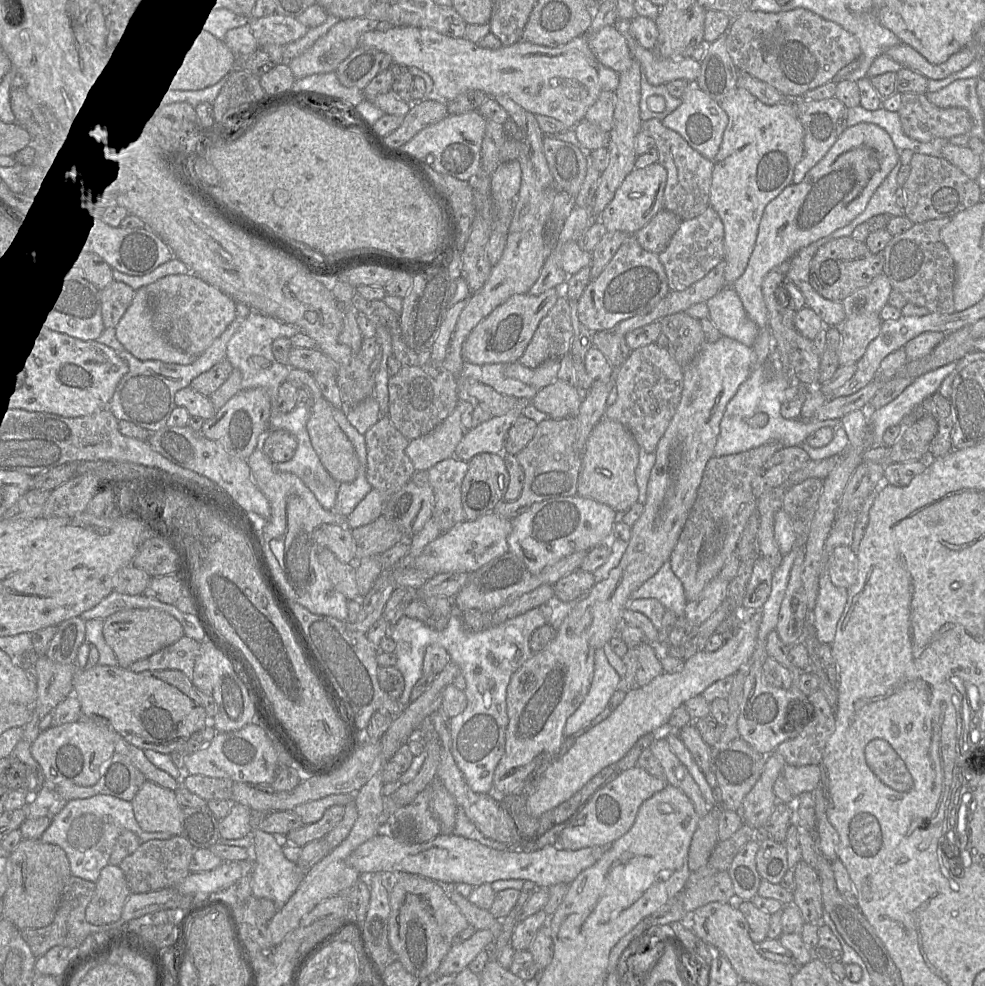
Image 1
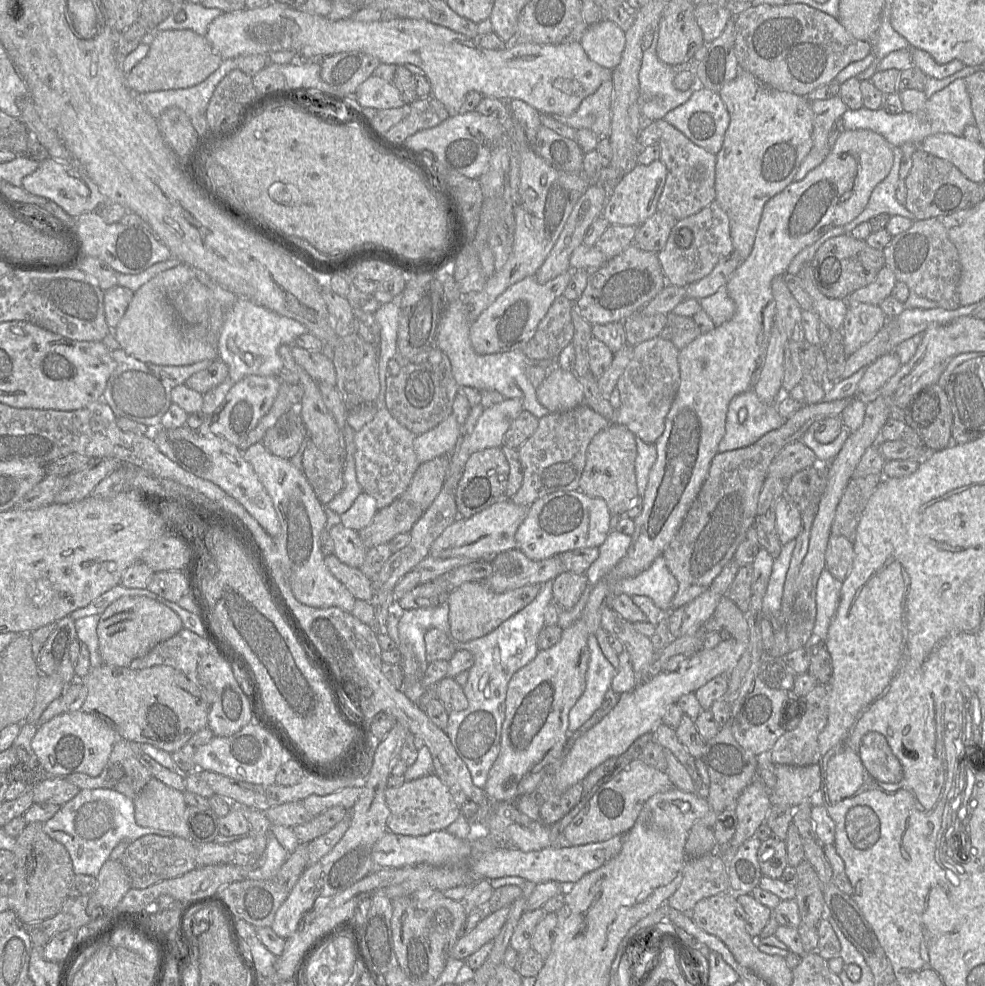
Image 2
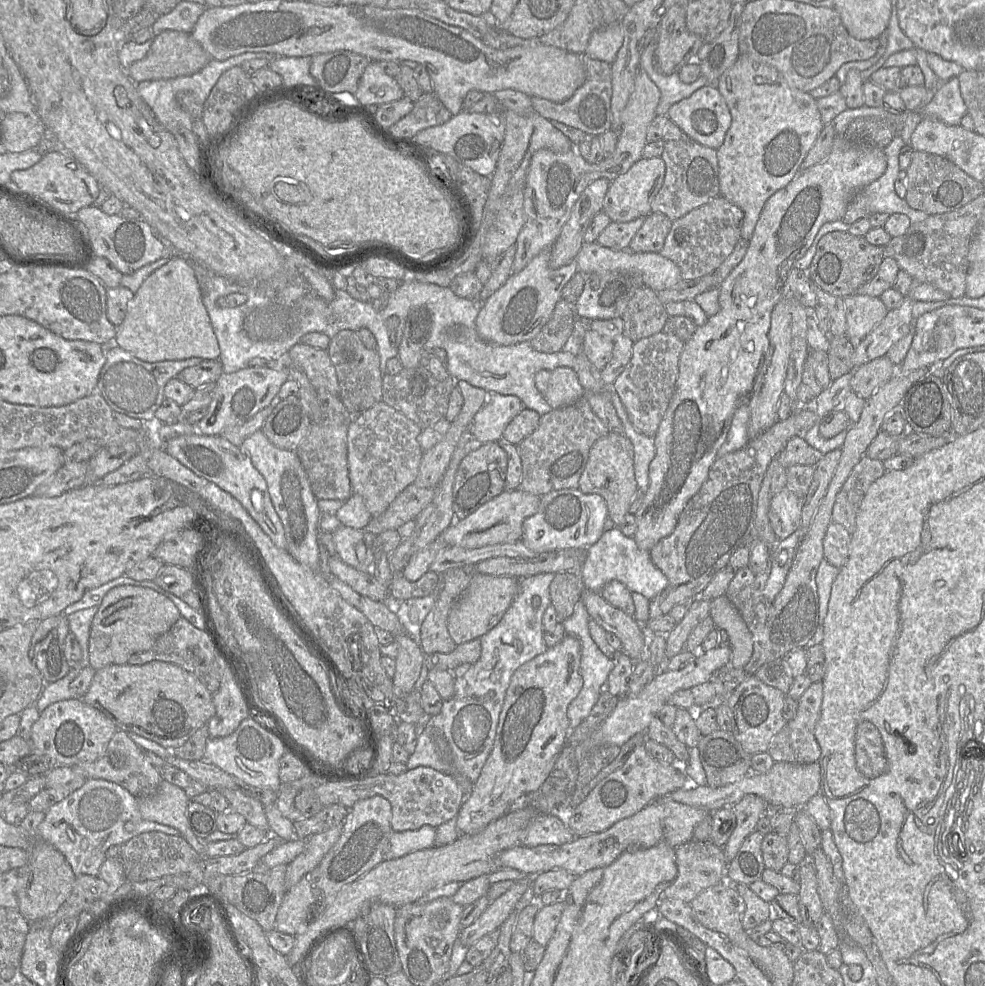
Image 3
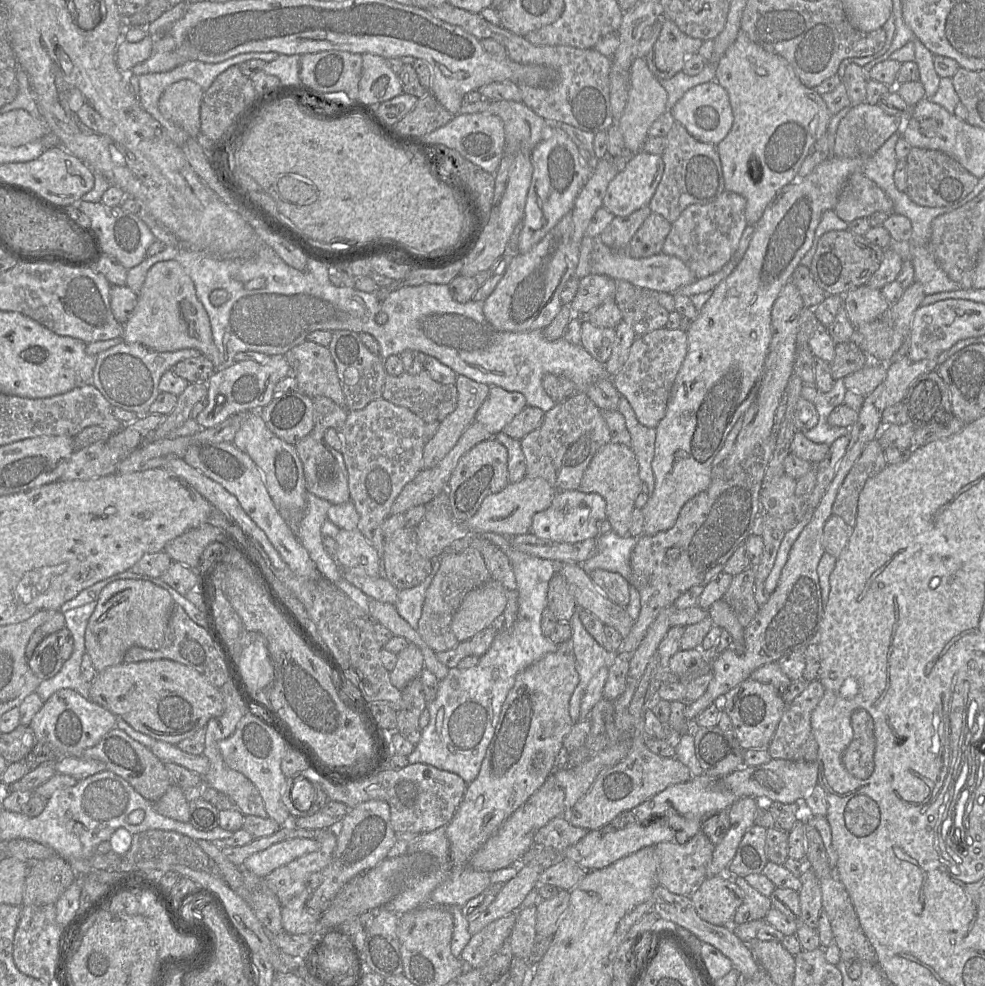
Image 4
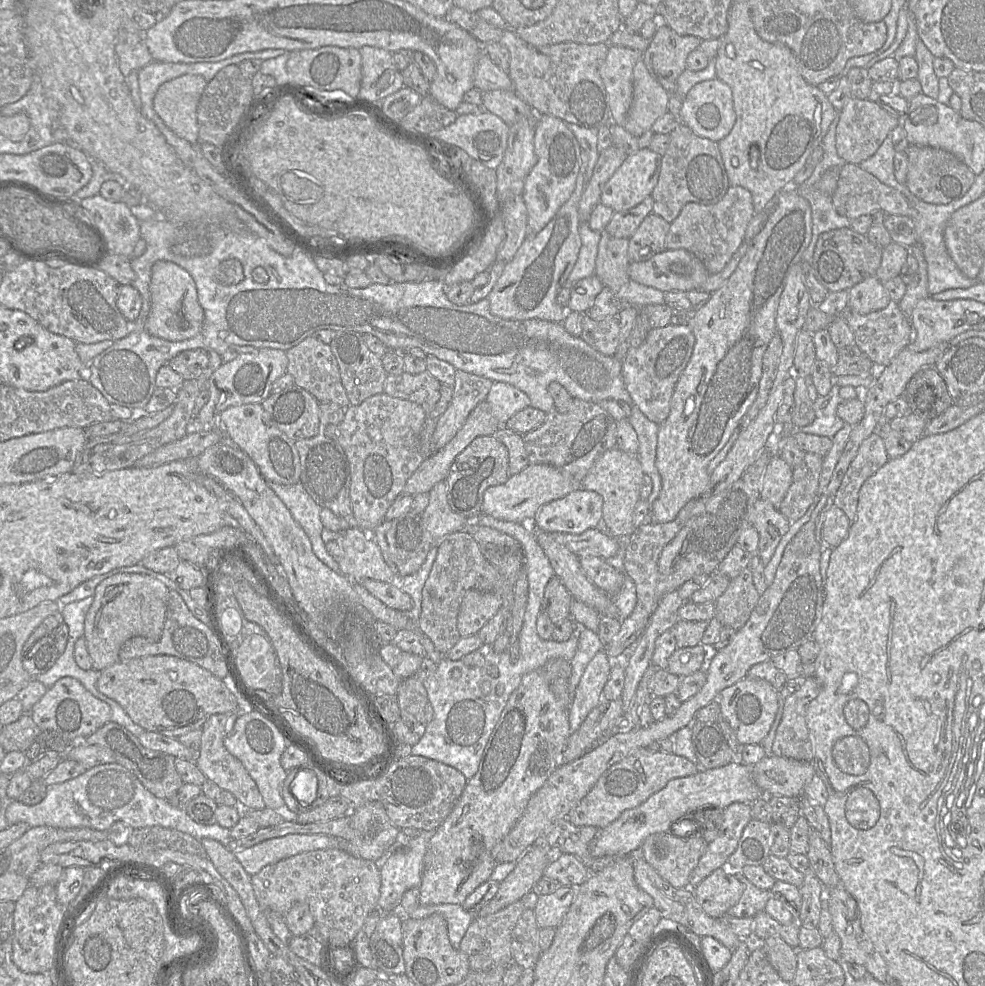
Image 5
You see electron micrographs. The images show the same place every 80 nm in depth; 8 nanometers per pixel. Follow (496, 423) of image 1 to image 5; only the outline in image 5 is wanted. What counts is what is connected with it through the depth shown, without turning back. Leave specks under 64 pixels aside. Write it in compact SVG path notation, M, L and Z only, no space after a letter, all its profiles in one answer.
M494 382L485 401L500 425L530 405L526 393L505 382Z

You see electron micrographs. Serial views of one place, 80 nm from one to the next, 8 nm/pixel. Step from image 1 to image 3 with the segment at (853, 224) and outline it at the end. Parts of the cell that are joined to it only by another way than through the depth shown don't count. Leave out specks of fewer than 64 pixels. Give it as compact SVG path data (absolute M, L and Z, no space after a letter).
M897 134L892 141L883 148L887 158L884 174L877 180L861 189L867 196L867 217L876 213L905 214L912 224L924 221L929 217L923 211L911 208L905 199L901 199L895 191L895 181L898 177L899 154L904 146L902 137Z

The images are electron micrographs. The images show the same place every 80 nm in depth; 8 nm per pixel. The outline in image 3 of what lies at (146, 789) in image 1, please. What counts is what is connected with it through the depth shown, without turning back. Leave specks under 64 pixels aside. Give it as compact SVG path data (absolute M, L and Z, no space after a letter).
M162 780L154 794L137 799L139 812L144 820L177 829L198 854L206 857L206 839L197 838L189 826L187 817L189 799L185 790Z

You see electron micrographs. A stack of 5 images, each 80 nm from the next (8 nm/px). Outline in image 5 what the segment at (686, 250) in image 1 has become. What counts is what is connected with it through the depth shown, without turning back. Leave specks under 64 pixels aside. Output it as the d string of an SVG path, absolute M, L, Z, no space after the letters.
M729 186L723 198L713 205L689 202L670 223L666 250L685 249L702 261L710 275L718 273L744 242L746 228L754 214L751 193L741 186Z

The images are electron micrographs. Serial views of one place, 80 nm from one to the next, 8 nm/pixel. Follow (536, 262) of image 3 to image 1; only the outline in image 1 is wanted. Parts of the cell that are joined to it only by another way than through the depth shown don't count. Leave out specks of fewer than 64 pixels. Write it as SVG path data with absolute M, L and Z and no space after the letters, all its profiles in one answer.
M564 286L551 288L537 296L529 293L511 296L471 331L462 347L464 361L478 365L517 362L529 345L540 321L563 293Z

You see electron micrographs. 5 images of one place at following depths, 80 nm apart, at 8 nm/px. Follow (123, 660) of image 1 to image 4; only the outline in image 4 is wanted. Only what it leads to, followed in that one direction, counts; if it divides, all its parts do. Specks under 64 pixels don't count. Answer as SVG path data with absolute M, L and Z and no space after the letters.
M119 579L100 592L85 630L85 649L97 673L123 662L126 651L138 646L159 649L175 603L168 591L149 580Z

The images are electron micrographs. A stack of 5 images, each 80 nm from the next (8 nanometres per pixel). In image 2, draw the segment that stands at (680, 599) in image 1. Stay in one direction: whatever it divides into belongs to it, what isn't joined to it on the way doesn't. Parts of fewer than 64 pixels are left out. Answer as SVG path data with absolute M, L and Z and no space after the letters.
M663 556L635 577L625 578L613 585L613 594L649 597L664 613L672 610L672 600L678 590L678 581L669 571Z

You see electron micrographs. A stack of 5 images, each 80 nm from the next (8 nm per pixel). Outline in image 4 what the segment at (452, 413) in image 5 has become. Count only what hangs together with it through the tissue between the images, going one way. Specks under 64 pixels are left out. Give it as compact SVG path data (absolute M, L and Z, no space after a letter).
M457 375L454 384L458 391L456 409L440 422L436 434L425 443L423 469L436 466L456 445L464 431L475 421L476 414L490 387L464 375Z

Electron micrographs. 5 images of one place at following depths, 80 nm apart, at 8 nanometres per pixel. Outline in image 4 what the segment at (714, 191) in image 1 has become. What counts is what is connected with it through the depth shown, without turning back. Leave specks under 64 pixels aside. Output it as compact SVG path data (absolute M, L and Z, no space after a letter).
M741 29L716 66L715 81L727 91L734 117L730 131L716 145L725 190L737 193L746 200L747 225L755 225L776 193L797 179L798 170L811 146L826 134L832 114L822 96L801 83L785 58L766 51L751 41Z

